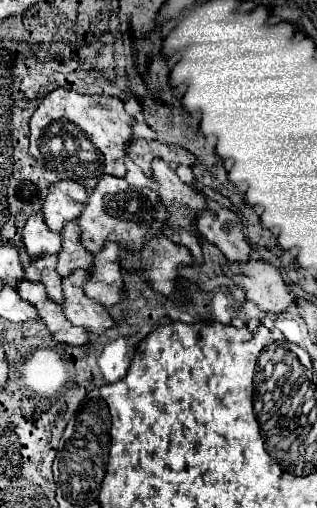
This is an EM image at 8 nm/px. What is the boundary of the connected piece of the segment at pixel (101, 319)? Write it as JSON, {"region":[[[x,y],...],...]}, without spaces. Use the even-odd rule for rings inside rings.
{"region":[[[77,269],[71,275],[61,279],[61,287],[63,287],[61,309],[63,309],[63,315],[73,325],[81,325],[93,333],[103,333],[107,327],[111,327],[115,323],[101,303],[89,299],[81,291],[85,279],[87,279],[87,273],[83,269]]]}

